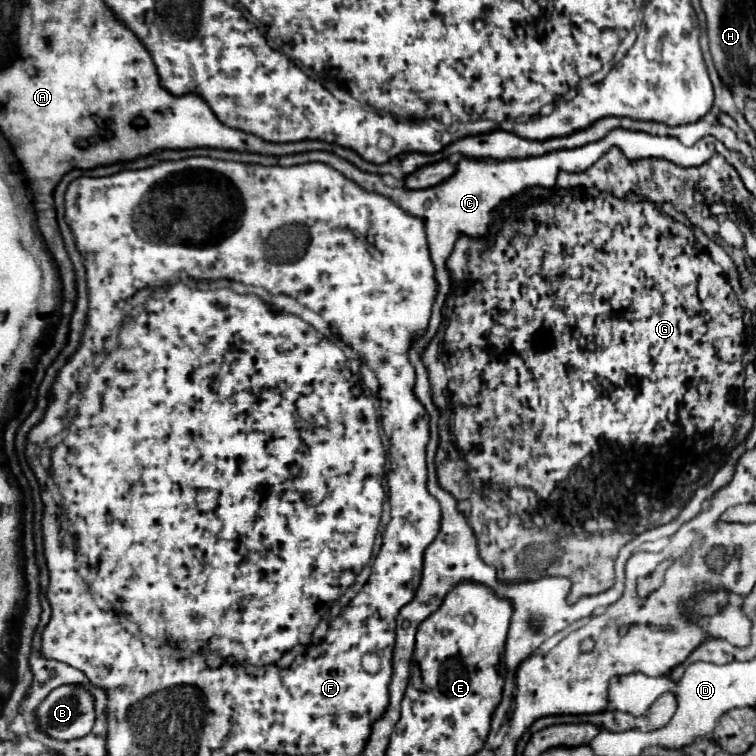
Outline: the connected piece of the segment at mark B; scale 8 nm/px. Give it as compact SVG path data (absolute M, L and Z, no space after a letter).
M64 684L52 690L38 708L42 730L60 740L86 736L96 720L94 698L80 684Z

